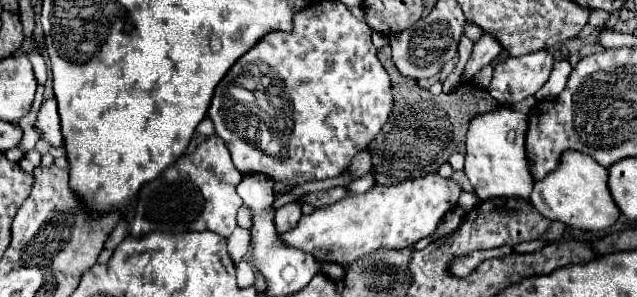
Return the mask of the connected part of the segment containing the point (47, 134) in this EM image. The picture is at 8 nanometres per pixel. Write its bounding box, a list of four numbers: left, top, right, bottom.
[36,100,64,148]

